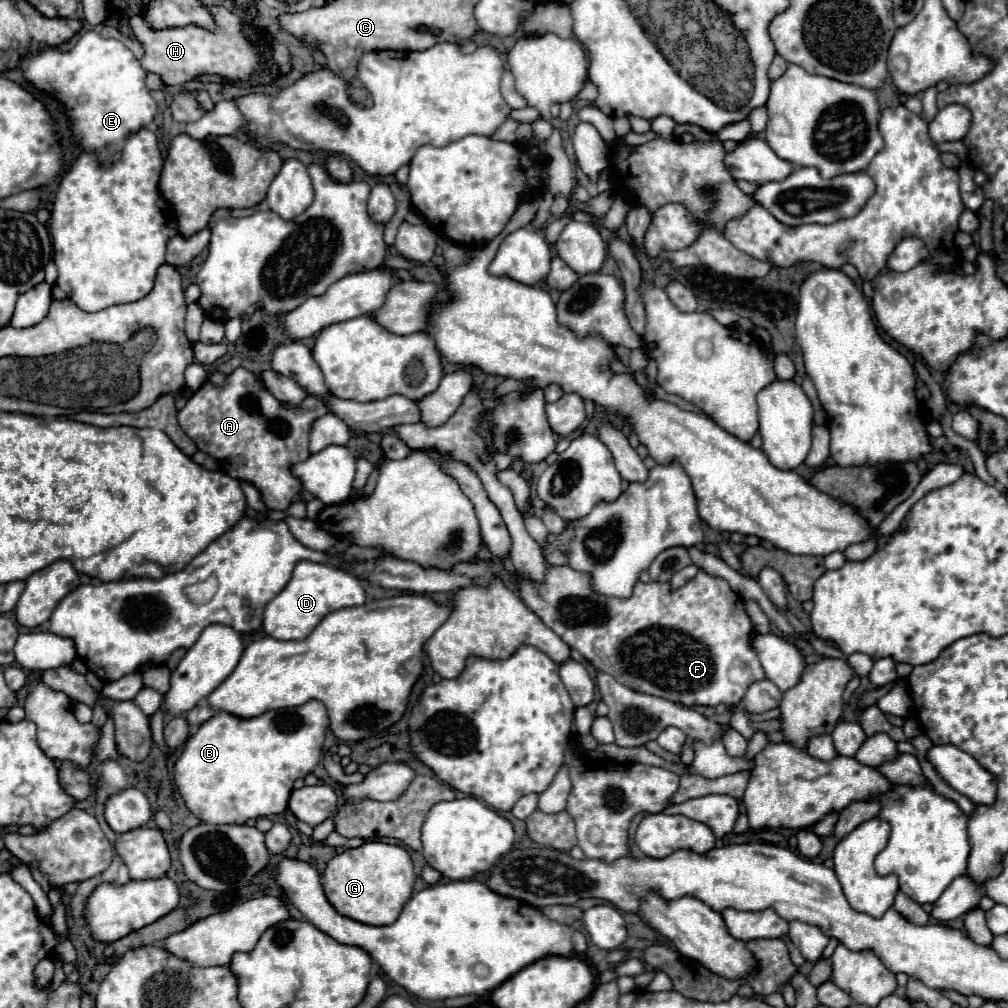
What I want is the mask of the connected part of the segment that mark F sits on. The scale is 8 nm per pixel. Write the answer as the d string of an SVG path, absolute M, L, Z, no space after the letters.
M550 566L542 584L530 580L520 582L520 598L550 630L554 630L570 648L576 648L594 668L642 694L660 696L684 706L734 706L746 692L746 684L736 684L734 680L750 680L752 684L766 678L750 644L754 624L744 610L742 598L726 580L710 576L704 570L676 590L672 590L668 582L636 582L632 596L618 600L594 592L594 588L590 588L590 574L574 572L570 566Z

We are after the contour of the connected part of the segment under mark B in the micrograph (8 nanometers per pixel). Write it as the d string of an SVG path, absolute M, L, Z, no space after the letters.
M310 700L294 708L270 710L250 720L218 712L188 738L174 766L174 784L186 808L204 824L244 824L248 818L282 814L288 808L294 782L310 774L320 762L328 724L326 706L320 700Z

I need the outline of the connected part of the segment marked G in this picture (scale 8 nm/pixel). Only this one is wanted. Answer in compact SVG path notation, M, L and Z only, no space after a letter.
M364 842L358 848L336 854L328 862L322 878L324 878L324 892L330 904L342 916L372 926L392 924L400 916L408 898L412 896L416 882L410 854L402 846L386 842Z

